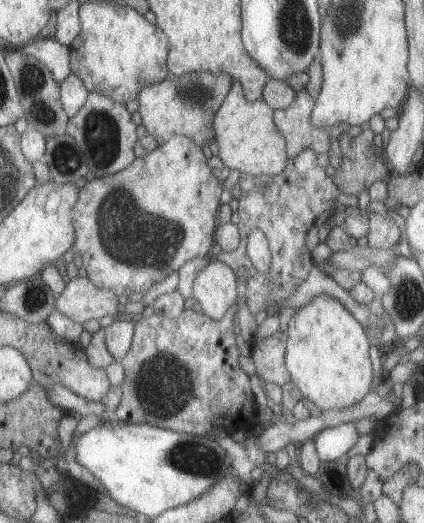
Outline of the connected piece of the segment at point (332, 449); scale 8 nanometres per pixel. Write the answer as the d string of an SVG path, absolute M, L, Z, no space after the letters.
M342 423L338 427L330 427L318 433L314 439L314 449L320 461L336 461L344 453L348 453L356 441L360 439L356 431L356 423Z

